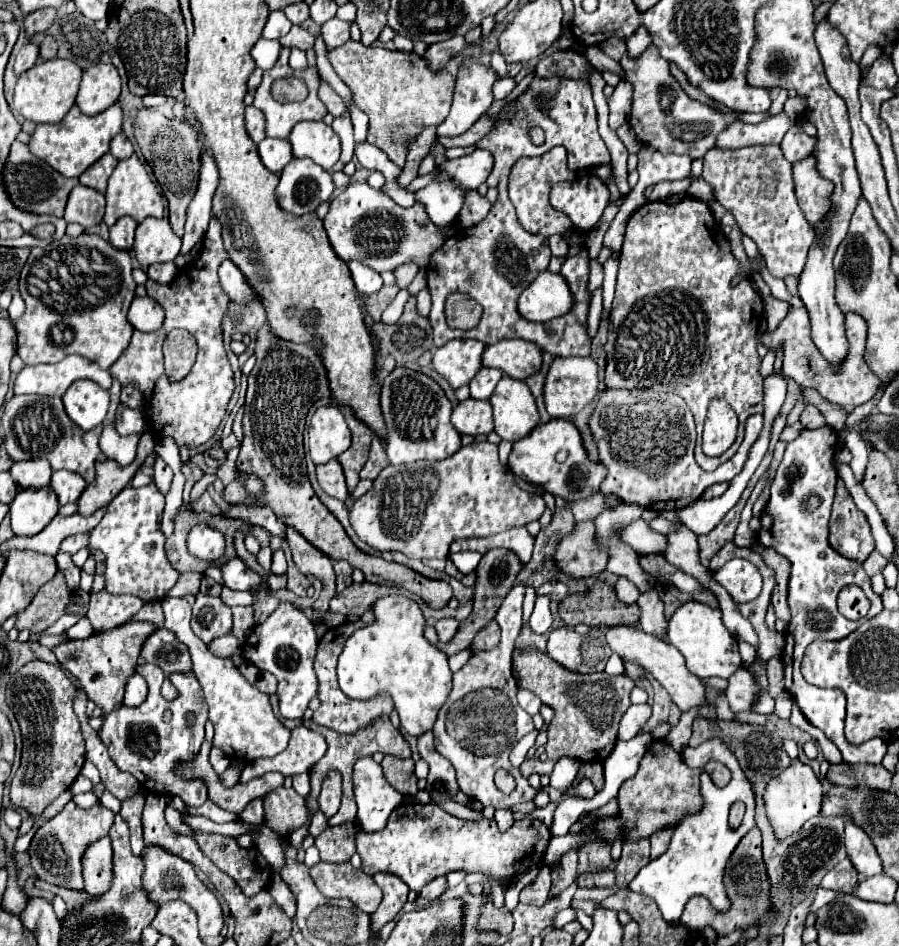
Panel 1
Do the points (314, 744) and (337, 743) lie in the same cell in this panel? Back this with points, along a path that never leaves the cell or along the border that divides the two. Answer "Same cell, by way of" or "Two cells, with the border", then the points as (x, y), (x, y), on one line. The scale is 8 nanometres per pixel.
Two cells, with the border (302, 724), (305, 725), (307, 728), (310, 728), (311, 730), (318, 732), (321, 736), (323, 736), (327, 743), (326, 754), (308, 771), (308, 773)

